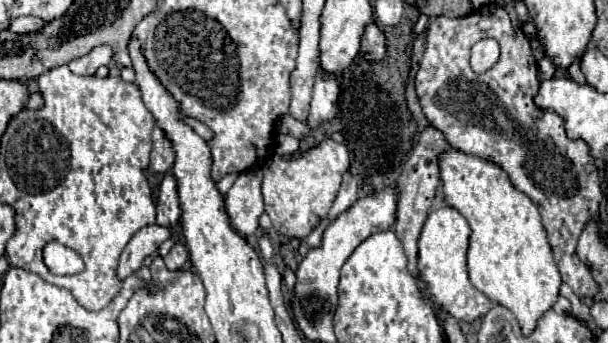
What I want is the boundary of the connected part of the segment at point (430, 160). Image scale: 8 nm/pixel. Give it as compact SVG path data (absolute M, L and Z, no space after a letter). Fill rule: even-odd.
M426 126L416 142L416 146L412 148L410 156L406 158L404 162L404 170L398 178L398 188L400 188L400 198L398 198L398 212L396 212L396 224L394 224L394 232L398 236L398 240L402 242L404 246L404 252L408 256L408 270L410 274L416 278L416 284L420 288L420 292L428 296L426 292L426 282L420 280L418 276L418 238L420 238L420 232L422 232L422 226L428 218L428 212L430 212L430 206L432 206L432 200L434 200L434 194L436 194L436 188L440 184L440 168L438 168L438 154L446 152L450 148L448 140L442 136L442 132L434 126Z

